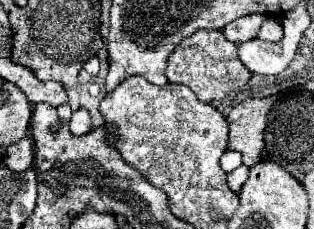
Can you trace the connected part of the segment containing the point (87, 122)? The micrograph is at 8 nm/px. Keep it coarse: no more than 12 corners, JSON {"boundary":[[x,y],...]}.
{"boundary":[[86,109],[72,113],[70,131],[84,135],[92,129],[92,119]]}

